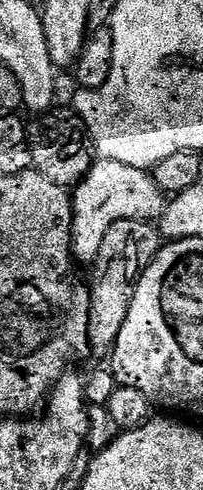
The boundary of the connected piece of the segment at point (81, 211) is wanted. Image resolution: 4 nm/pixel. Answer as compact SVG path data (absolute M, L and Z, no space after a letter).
M98 161L77 183L72 194L73 206L77 211L73 214L73 226L71 222L71 242L74 247L77 245L83 257L91 259L109 230L125 224L121 222L139 217L141 210L145 210L146 216L153 220L160 219L167 205L166 195L157 187L150 171L121 166L117 162Z

